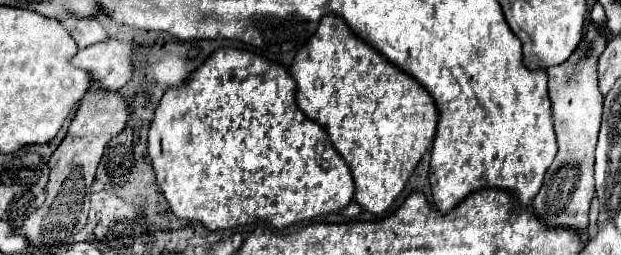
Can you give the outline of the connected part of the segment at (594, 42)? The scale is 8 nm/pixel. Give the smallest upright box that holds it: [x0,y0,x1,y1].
[533,23,605,237]

